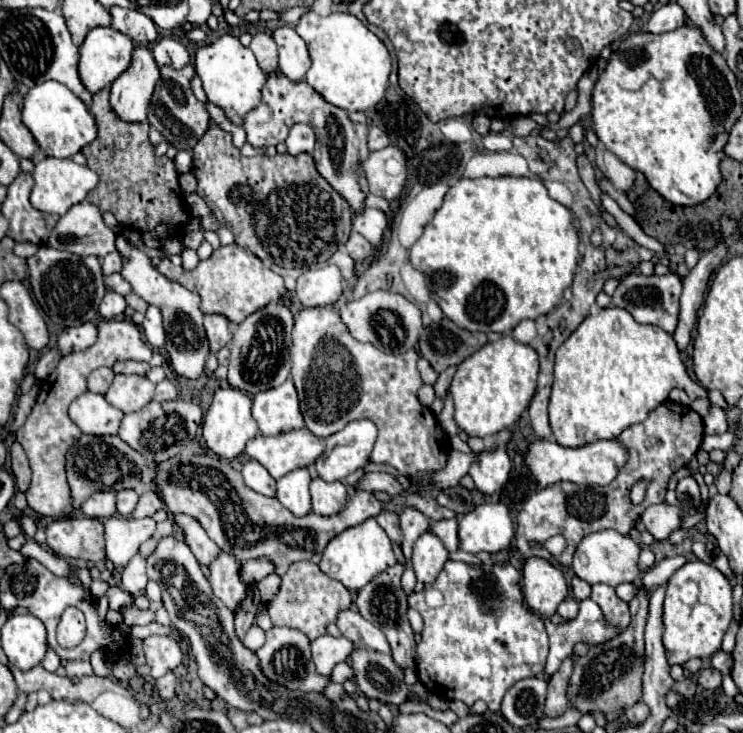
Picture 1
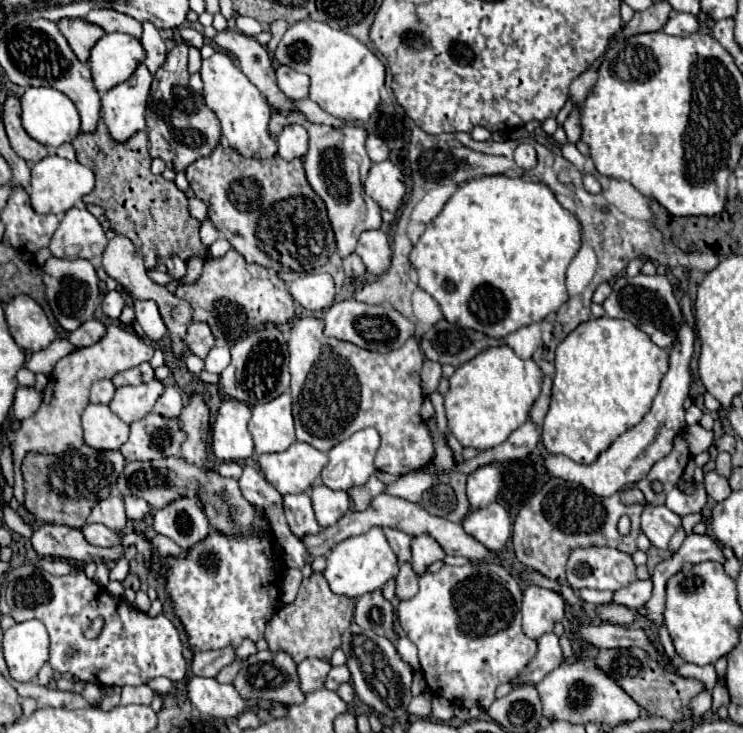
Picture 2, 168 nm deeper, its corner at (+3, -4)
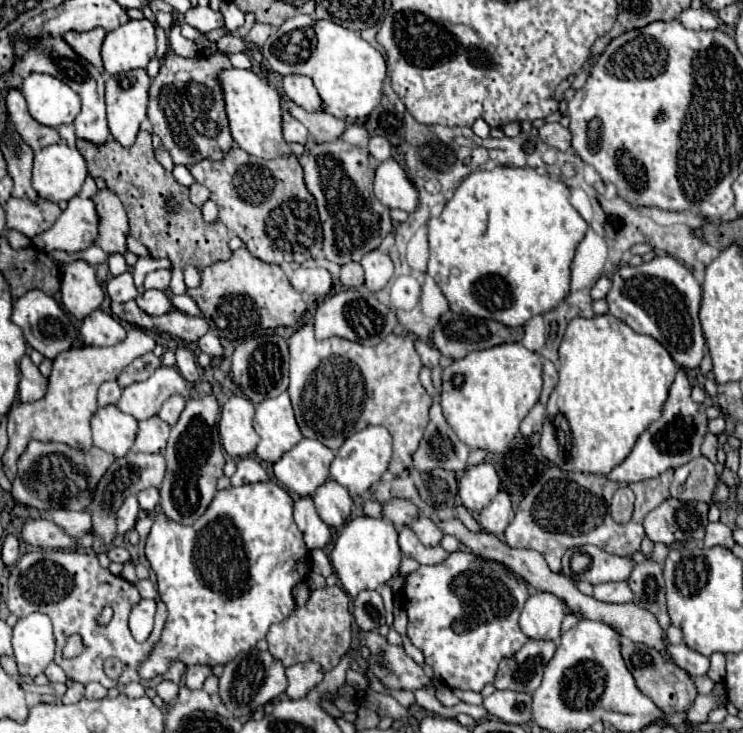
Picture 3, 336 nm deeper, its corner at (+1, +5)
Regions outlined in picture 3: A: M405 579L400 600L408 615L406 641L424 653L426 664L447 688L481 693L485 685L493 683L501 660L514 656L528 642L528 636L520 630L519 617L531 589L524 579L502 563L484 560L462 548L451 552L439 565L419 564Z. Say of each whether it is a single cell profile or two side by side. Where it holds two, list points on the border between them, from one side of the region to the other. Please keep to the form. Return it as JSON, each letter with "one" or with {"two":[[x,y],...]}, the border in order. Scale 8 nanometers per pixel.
{"A":"one"}

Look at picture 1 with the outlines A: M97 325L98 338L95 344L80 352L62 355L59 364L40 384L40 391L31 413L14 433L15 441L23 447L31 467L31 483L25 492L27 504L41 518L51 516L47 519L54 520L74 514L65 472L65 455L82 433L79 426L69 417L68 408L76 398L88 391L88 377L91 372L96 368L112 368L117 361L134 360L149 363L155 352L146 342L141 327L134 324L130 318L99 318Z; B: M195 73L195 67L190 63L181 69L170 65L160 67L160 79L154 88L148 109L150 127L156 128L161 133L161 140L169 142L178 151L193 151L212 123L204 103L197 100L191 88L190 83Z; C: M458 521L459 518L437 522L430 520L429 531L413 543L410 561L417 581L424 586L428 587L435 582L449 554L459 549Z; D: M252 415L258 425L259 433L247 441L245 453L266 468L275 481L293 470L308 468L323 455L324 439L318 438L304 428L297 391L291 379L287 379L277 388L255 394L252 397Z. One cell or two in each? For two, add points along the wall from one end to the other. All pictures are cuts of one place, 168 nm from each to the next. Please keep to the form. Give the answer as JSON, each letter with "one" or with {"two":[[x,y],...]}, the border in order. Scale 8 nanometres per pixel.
{"A":"one","B":"one","C":{"two":[[429,531],[441,542],[450,552]]},"D":{"two":[[303,427],[275,435],[258,435]]}}

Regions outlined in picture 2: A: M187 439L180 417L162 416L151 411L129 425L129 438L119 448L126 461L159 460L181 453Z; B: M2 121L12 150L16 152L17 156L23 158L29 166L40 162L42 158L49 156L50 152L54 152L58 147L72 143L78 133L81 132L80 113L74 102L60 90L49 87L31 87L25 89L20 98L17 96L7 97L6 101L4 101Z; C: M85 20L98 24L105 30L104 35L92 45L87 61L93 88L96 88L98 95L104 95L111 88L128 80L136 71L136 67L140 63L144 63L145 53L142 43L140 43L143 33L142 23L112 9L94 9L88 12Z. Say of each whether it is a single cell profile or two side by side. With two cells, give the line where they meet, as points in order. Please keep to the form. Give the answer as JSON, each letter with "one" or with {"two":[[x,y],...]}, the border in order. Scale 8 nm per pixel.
{"A":"one","B":{"two":[[19,98],[21,126],[31,137],[50,151]]},"C":{"two":[[105,33],[119,31],[127,33],[139,41]]}}

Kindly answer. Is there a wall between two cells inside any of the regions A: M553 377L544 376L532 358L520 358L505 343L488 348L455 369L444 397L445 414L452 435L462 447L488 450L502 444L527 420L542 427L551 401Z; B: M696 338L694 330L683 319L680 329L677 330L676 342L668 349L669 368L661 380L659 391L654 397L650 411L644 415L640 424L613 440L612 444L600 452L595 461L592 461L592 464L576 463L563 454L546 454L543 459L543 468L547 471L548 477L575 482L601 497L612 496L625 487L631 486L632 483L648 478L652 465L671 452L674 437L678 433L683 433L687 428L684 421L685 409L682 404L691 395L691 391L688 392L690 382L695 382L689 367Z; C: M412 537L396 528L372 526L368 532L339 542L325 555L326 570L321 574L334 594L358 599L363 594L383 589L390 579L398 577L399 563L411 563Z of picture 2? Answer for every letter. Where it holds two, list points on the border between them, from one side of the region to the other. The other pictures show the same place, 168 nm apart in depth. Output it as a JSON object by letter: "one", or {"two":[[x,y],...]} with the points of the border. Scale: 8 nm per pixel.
{"A":{"two":[[544,376],[539,394],[529,409],[529,418]]},"B":"one","C":{"two":[[383,529],[387,543],[399,562]]}}

